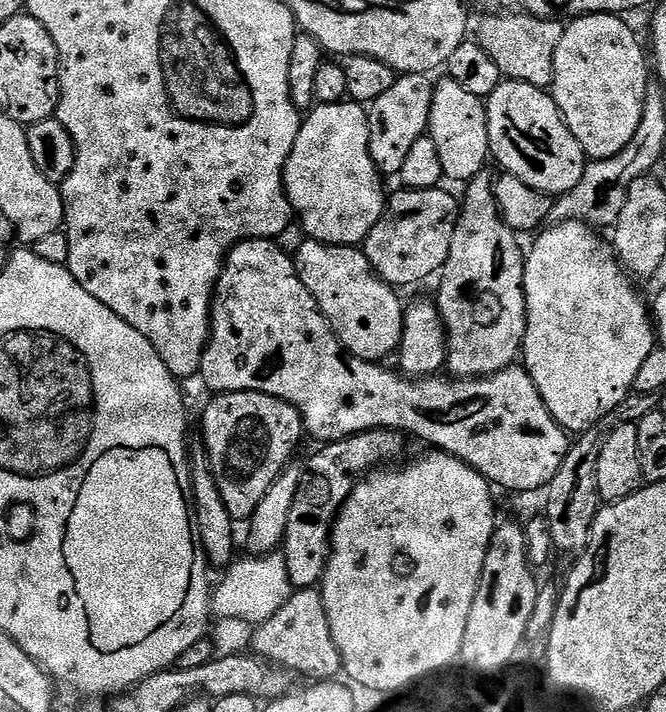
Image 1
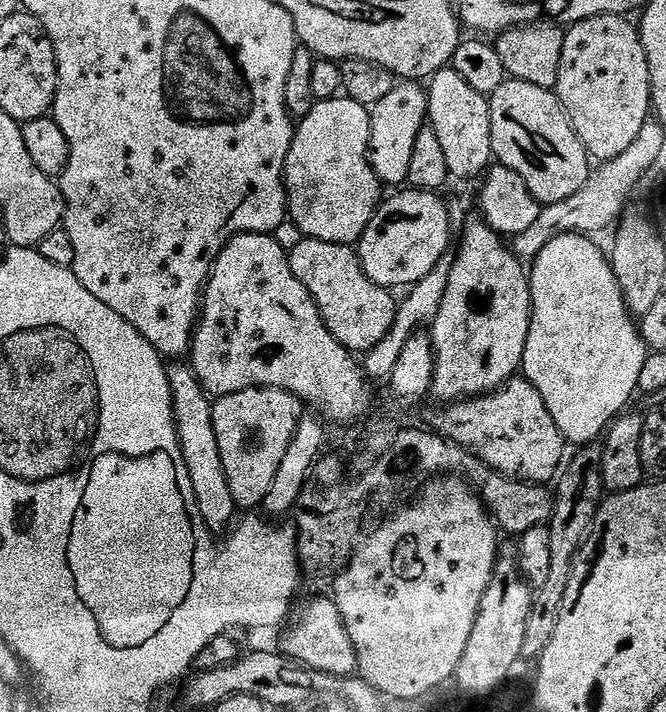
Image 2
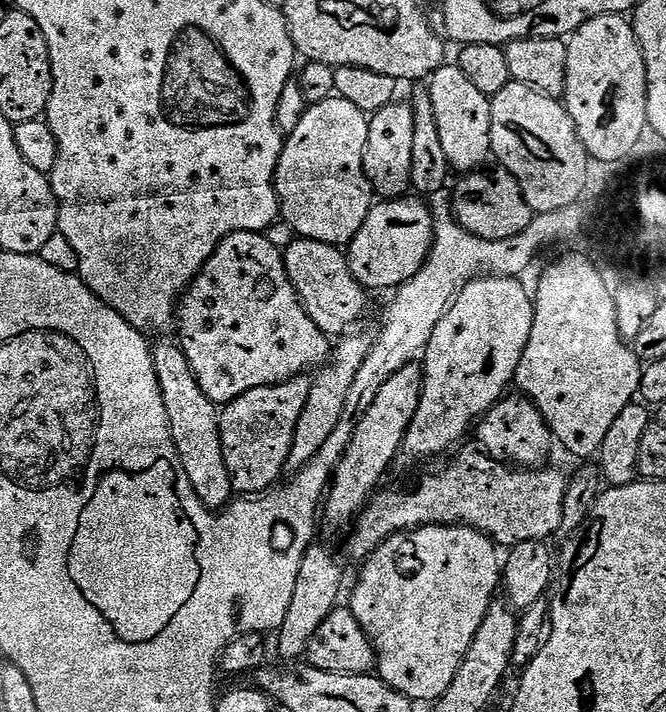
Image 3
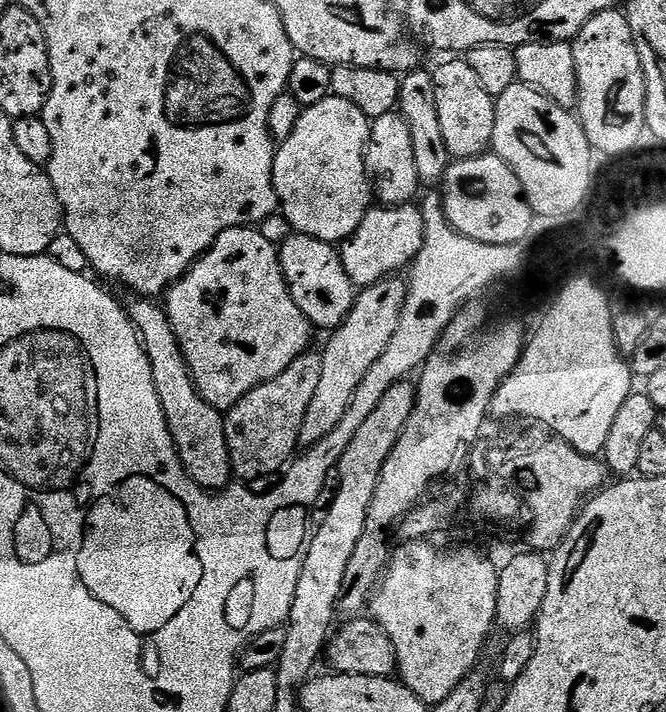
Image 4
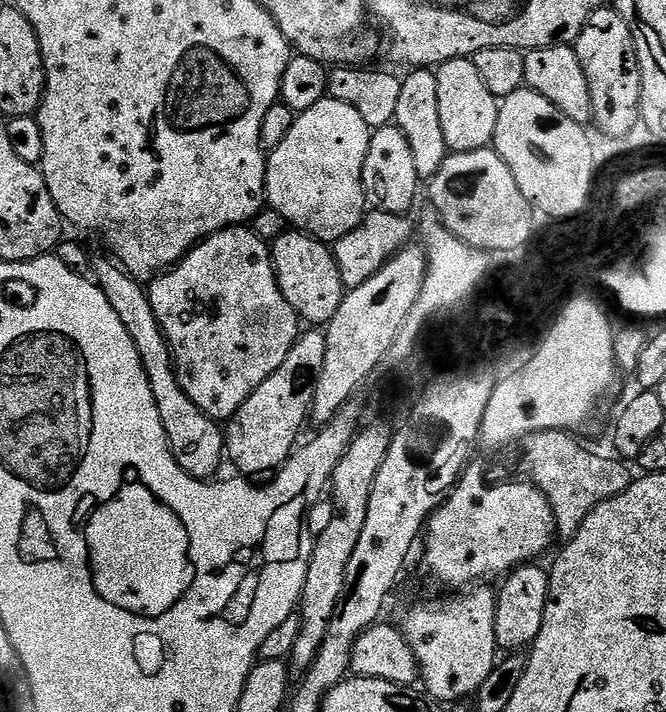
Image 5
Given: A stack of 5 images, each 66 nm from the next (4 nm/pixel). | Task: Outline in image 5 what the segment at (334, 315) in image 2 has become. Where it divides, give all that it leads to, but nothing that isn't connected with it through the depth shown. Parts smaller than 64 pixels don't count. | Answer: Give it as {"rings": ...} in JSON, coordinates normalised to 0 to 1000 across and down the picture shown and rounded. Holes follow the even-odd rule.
{"rings":[[[428,323],[416,336],[407,338],[408,378],[414,382],[414,395],[435,430],[450,442],[452,451],[468,458],[489,458],[508,441],[508,430],[514,430],[520,406],[514,396],[514,385],[508,385],[508,368],[505,355],[488,338],[477,337],[471,331],[449,323]]]}

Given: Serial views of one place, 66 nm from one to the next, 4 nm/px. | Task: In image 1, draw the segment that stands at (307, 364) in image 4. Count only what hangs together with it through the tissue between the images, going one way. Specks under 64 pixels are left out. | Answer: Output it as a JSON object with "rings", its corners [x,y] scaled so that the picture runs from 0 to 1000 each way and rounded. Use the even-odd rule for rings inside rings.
{"rings":[[[338,551],[317,560],[306,573],[303,622],[315,643],[321,677],[327,677],[327,690],[333,692],[333,705],[339,705],[339,716],[345,716],[350,732],[372,733],[381,716],[387,716],[387,705],[393,705],[399,688],[405,688],[426,659],[440,650],[438,639],[450,624],[450,612],[458,611],[456,593],[441,570],[392,551]]]}

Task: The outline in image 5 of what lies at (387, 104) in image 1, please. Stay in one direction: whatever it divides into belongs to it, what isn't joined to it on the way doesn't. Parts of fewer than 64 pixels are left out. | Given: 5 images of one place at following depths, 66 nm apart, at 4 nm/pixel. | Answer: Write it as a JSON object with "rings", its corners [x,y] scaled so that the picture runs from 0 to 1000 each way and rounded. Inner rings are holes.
{"rings":[[[593,173],[568,180],[559,185],[556,205],[550,211],[550,228],[544,233],[544,256],[547,257],[547,284],[560,298],[578,298],[593,303],[607,303],[625,287],[625,268],[634,264],[628,239],[622,235],[622,221],[616,216],[616,199],[610,199],[610,188],[596,180]]]}

